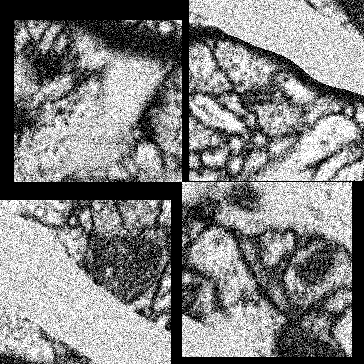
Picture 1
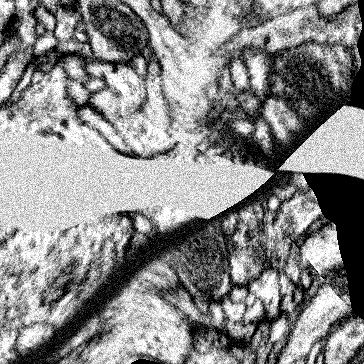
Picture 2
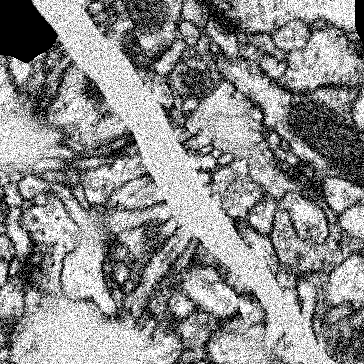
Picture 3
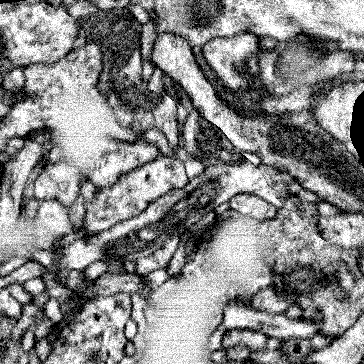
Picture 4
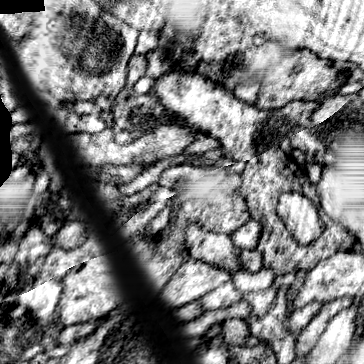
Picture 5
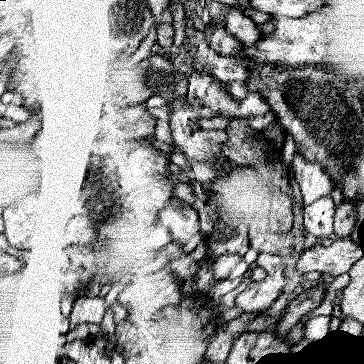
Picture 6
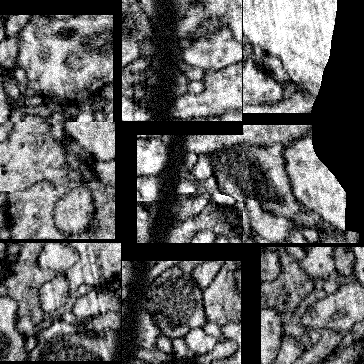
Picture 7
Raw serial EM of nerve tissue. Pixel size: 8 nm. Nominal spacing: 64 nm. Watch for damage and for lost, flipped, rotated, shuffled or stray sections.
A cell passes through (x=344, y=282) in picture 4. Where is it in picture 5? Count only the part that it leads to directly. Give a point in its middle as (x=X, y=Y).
(x=305, y=223)

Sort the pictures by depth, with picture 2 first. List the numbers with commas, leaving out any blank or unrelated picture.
2, 7, 6, 3, 5, 1, 4

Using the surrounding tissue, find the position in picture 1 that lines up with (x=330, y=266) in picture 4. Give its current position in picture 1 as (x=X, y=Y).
(x=287, y=81)

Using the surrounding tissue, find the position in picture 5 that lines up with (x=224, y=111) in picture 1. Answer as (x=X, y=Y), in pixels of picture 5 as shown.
(x=233, y=251)

